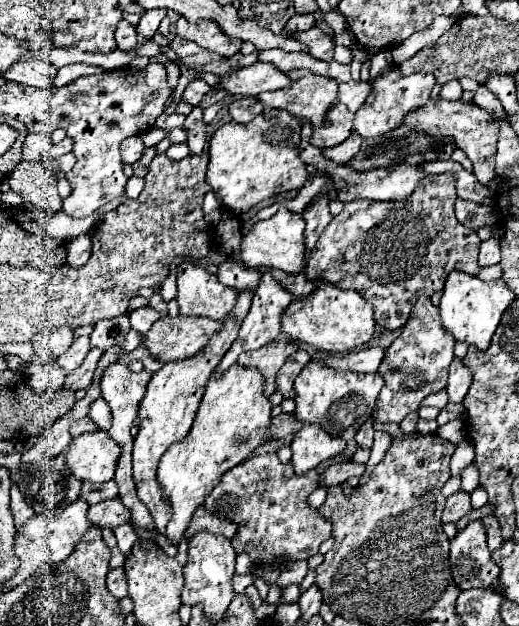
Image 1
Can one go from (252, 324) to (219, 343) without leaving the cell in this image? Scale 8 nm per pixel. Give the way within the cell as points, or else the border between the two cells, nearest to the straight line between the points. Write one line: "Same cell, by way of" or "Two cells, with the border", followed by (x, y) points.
Two cells, with the border (215, 371), (225, 353), (229, 351), (230, 346), (237, 339), (241, 323), (245, 319), (246, 314), (249, 314), (250, 302), (252, 302), (254, 297)

